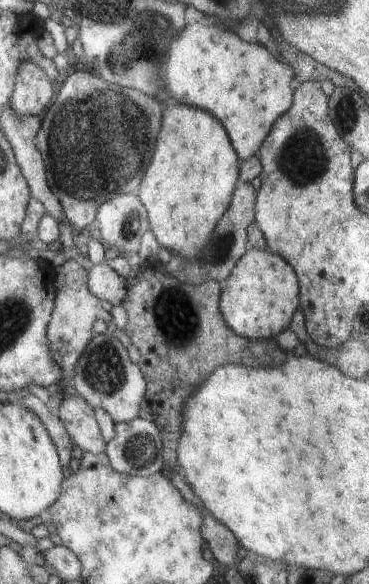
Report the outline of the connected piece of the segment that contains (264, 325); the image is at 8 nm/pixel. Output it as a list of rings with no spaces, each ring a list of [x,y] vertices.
[[[269,250],[246,251],[224,282],[221,305],[226,325],[236,335],[252,341],[276,339],[277,334],[289,329],[301,302],[300,286],[297,284],[293,269],[286,259],[275,256]]]

